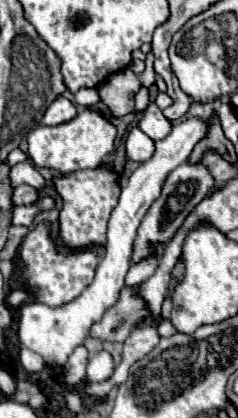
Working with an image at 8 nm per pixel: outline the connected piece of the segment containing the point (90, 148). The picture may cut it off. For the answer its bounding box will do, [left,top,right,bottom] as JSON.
[28,108,116,172]

